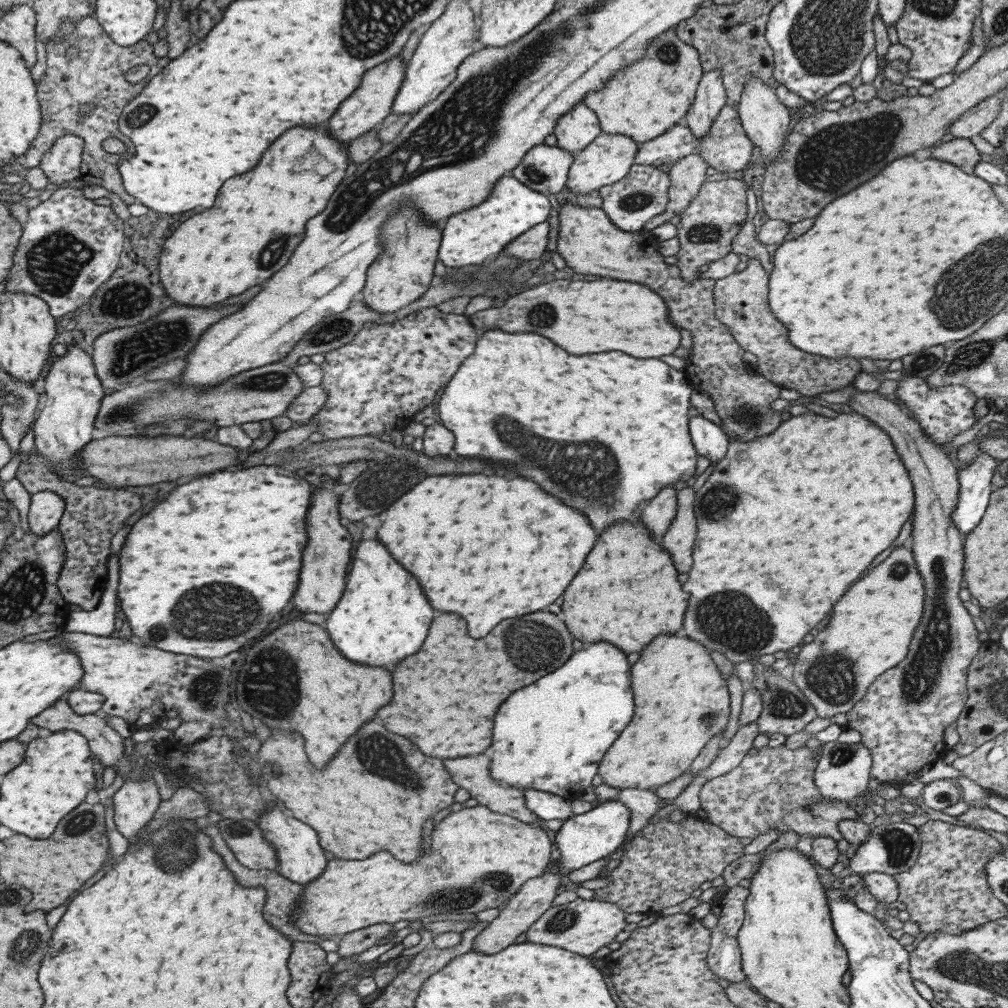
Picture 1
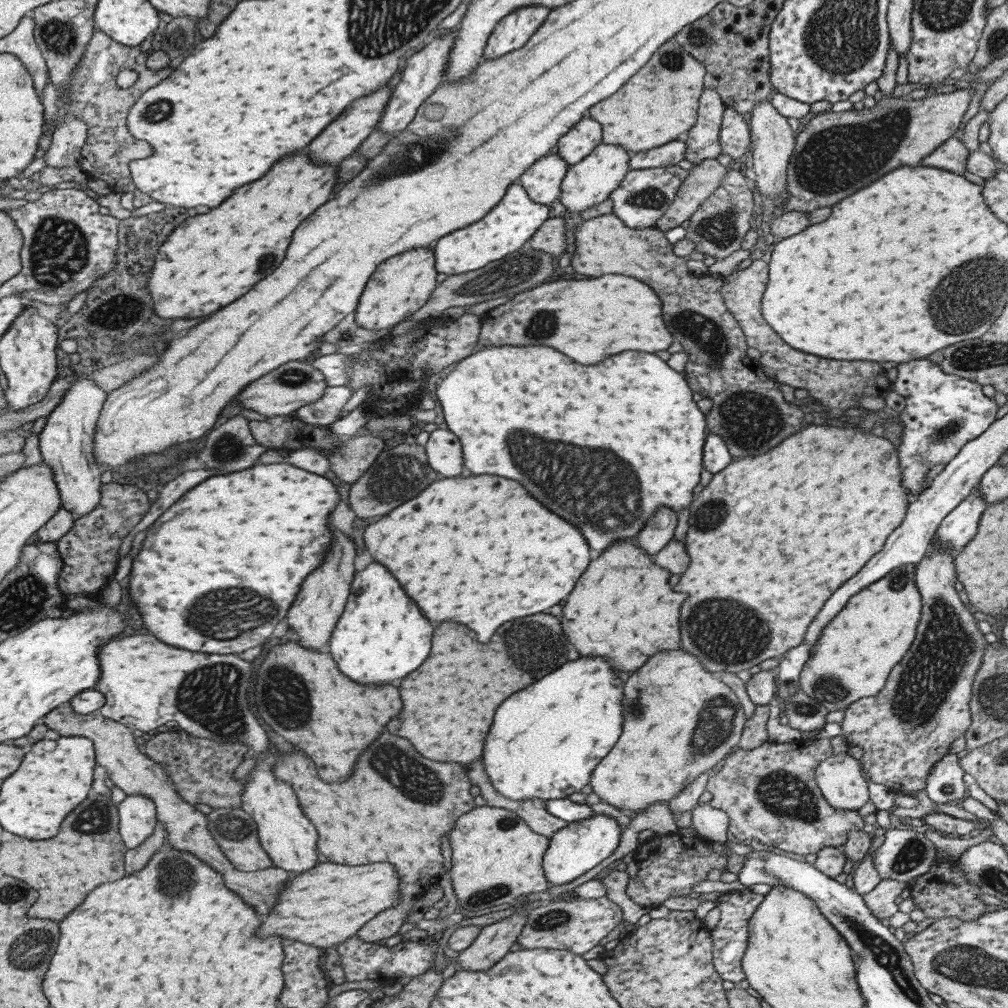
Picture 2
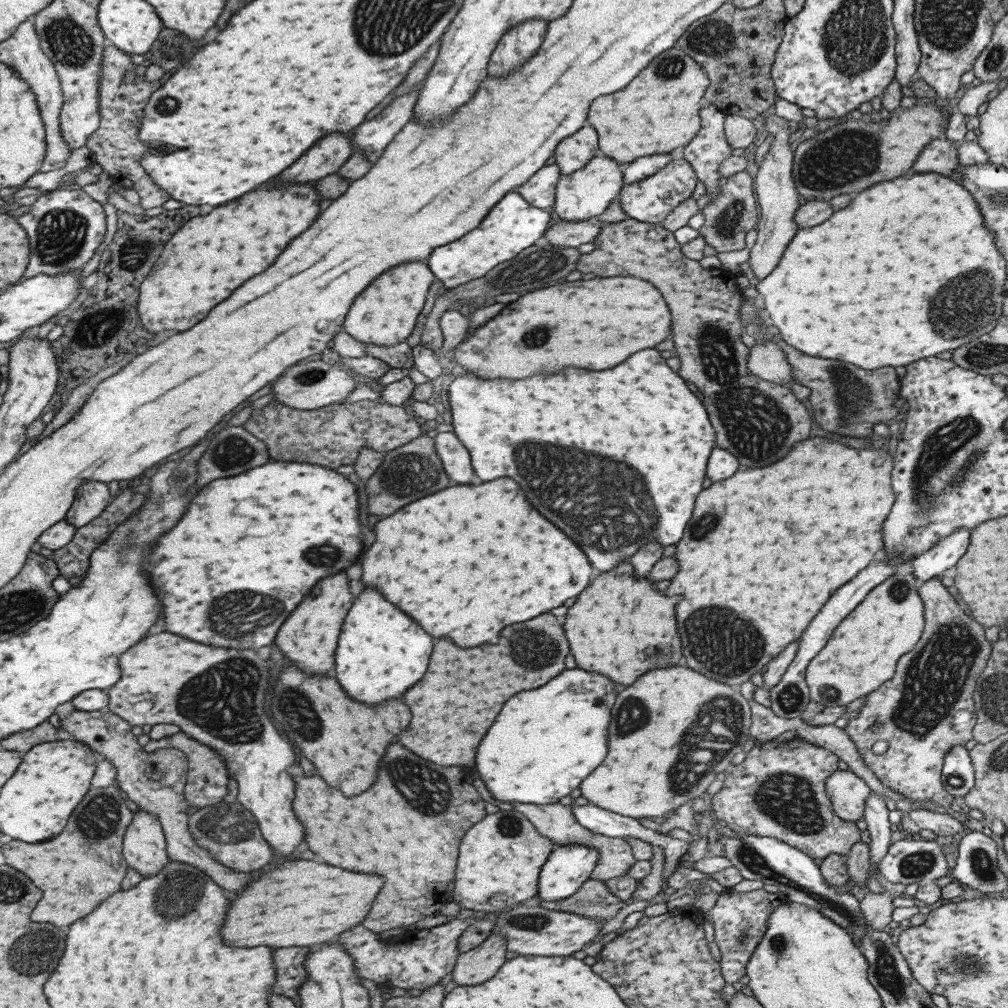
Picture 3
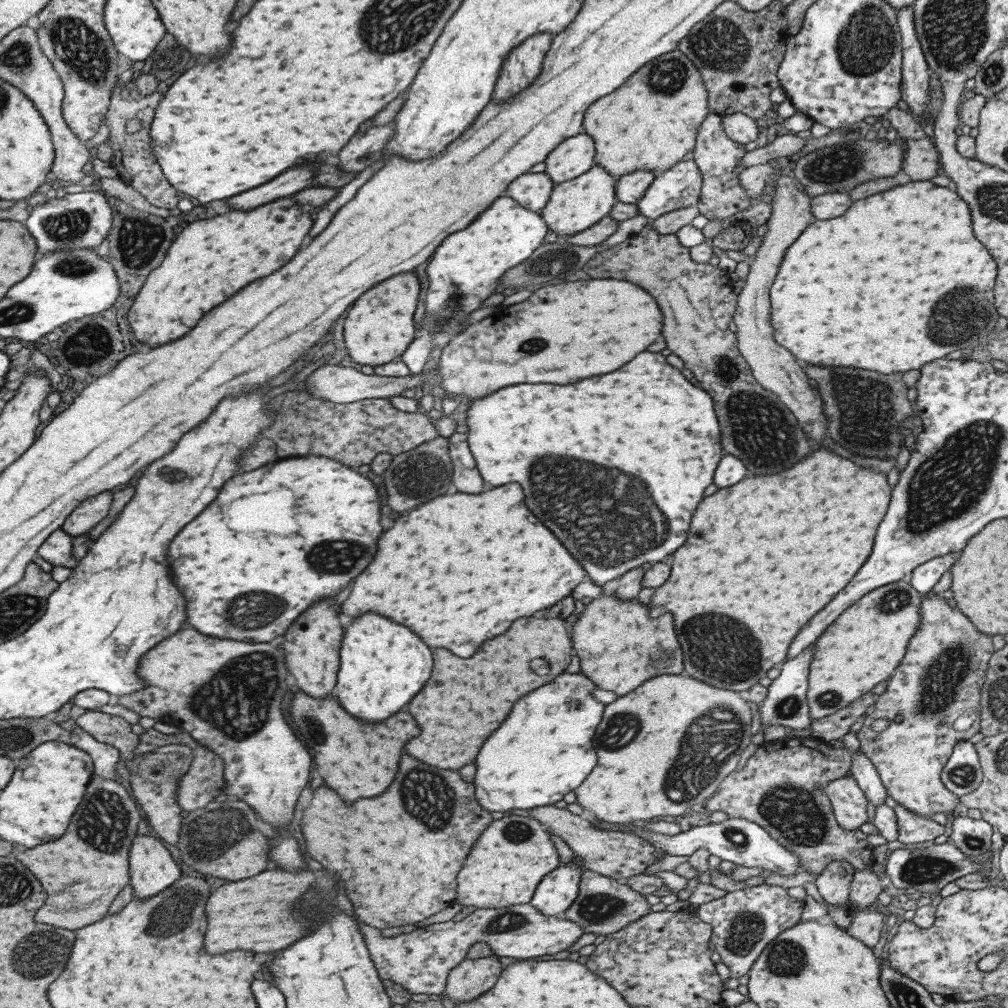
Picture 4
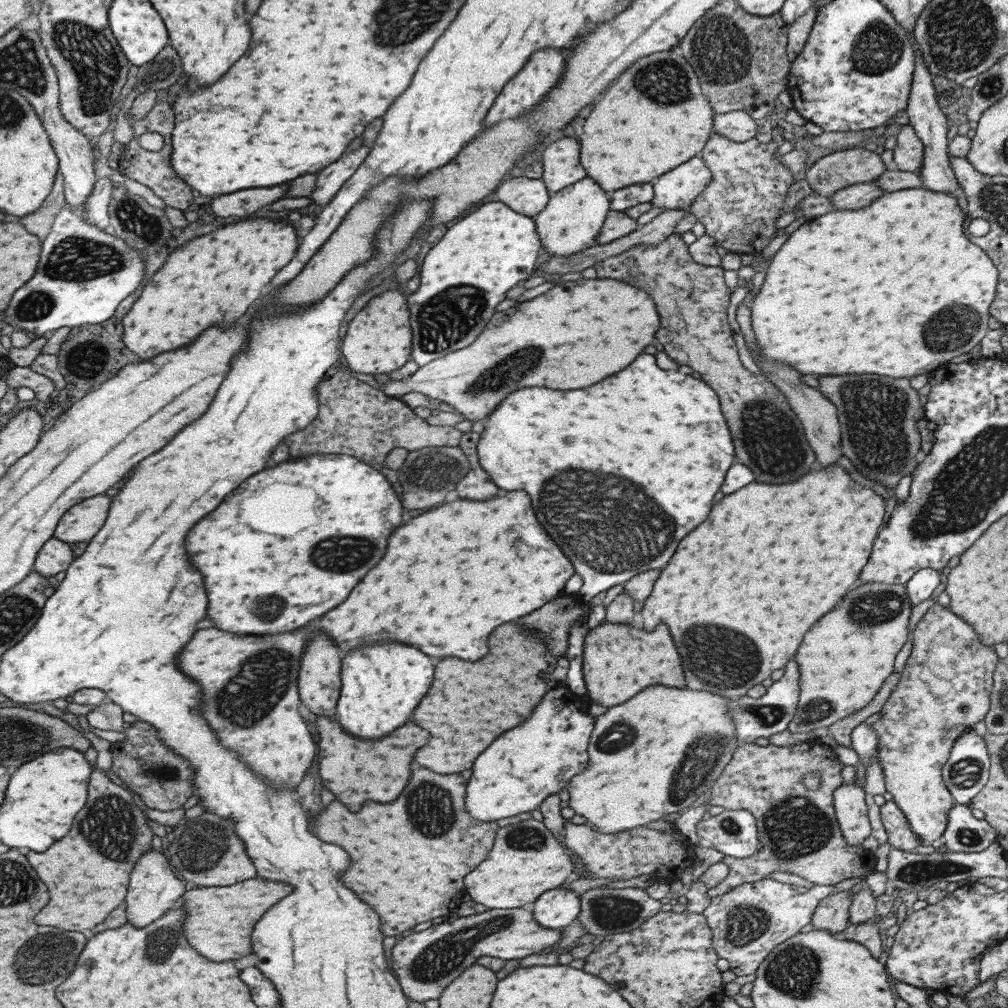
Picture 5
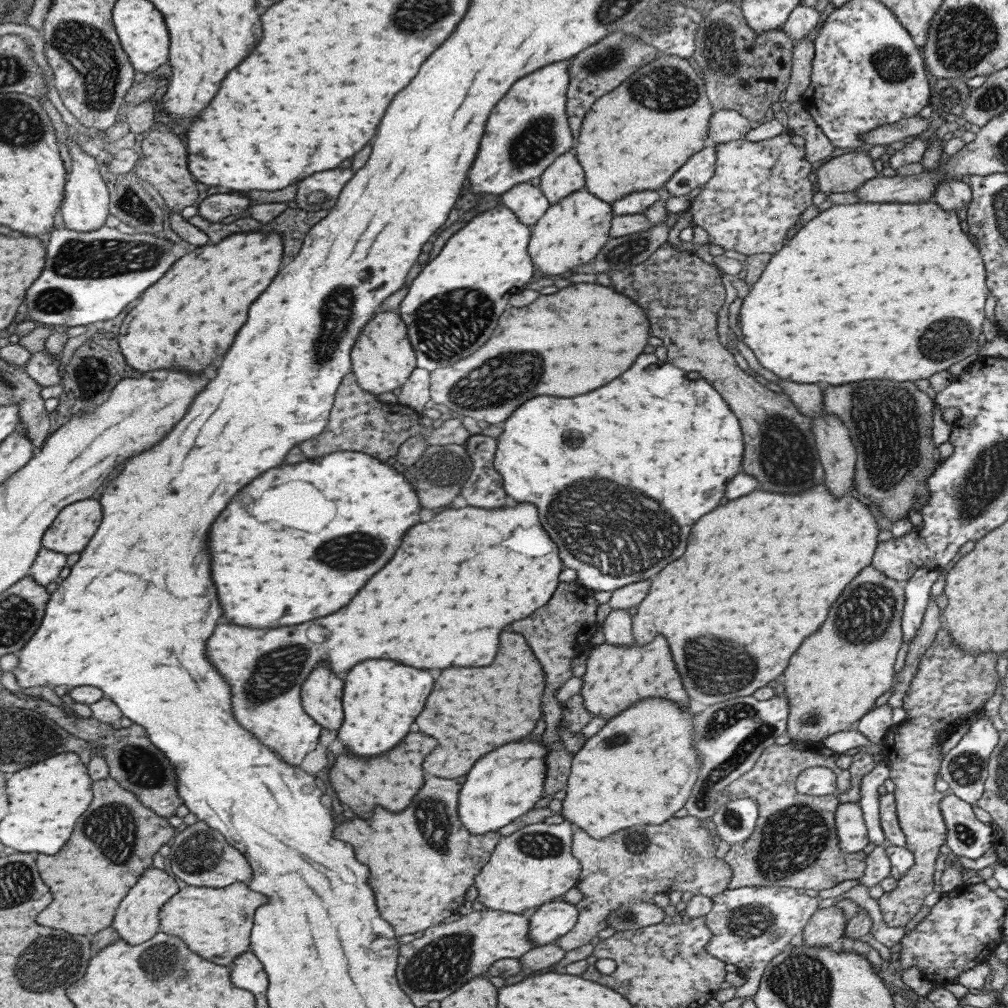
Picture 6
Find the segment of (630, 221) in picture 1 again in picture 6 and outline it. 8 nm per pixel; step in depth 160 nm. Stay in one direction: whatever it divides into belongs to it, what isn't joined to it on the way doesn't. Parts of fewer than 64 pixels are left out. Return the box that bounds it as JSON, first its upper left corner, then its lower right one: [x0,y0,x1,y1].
[660,143,715,196]

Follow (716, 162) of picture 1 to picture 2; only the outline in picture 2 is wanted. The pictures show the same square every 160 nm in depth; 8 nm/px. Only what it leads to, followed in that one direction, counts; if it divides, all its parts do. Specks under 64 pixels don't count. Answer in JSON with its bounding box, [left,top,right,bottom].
[718,108,751,163]

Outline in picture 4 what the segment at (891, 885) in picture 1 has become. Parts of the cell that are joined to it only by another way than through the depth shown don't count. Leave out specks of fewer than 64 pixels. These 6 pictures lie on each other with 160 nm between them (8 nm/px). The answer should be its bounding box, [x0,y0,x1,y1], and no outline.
[845,906,884,948]

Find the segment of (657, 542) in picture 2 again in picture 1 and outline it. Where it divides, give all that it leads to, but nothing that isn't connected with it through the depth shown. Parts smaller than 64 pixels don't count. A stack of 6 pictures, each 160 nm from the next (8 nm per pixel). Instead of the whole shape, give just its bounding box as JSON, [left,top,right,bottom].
[637,486,676,540]

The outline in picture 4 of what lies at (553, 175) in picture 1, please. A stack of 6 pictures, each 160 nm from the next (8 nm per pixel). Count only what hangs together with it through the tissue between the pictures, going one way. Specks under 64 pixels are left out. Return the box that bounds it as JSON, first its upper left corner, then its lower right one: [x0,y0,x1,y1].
[503,172,553,212]

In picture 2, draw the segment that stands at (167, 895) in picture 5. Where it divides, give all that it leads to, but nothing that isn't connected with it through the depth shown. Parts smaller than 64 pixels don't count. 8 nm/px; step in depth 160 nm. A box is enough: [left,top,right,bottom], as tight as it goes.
[116,795,157,850]

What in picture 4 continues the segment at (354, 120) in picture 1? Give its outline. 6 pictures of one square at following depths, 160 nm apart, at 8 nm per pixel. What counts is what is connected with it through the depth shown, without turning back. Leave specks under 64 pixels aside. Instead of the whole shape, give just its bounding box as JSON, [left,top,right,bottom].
[229,164,315,210]

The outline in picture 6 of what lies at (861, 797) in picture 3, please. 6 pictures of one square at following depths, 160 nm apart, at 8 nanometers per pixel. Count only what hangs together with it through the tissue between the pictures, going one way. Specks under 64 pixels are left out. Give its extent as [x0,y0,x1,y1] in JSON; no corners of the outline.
[834,803,870,853]

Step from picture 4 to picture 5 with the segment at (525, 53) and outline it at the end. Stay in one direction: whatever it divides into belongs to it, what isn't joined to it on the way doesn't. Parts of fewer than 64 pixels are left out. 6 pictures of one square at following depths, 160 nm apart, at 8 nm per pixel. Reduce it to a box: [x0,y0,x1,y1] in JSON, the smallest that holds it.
[485,48,564,126]

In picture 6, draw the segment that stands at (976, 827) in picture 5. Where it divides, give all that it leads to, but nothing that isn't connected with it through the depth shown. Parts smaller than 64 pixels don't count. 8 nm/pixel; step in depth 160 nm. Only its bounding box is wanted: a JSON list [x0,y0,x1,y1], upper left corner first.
[939,792,992,860]

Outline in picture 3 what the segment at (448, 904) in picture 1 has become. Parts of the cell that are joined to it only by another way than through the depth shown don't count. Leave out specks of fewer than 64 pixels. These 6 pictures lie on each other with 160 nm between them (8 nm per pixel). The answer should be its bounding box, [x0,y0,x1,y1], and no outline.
[221,810,553,948]

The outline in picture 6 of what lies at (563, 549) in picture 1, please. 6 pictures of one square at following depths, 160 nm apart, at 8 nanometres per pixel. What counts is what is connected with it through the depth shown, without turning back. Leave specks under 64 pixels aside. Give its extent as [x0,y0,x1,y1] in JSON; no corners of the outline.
[205,502,564,766]

